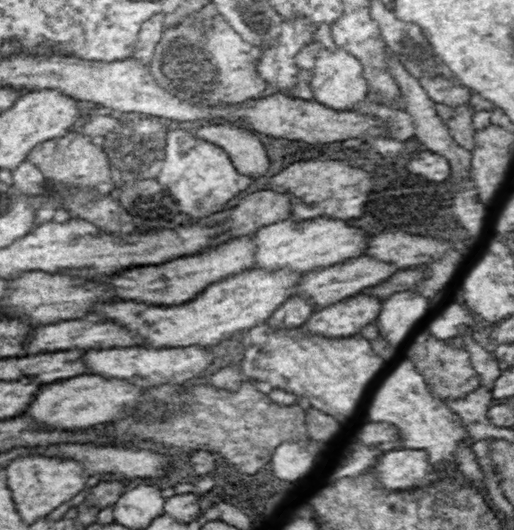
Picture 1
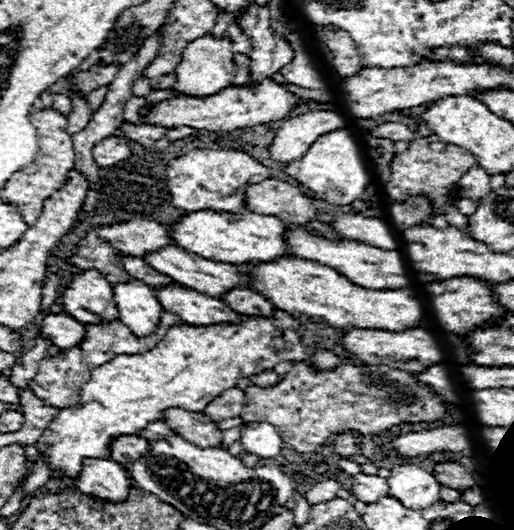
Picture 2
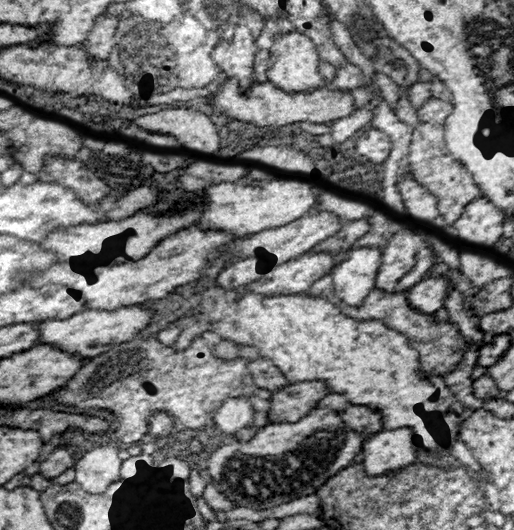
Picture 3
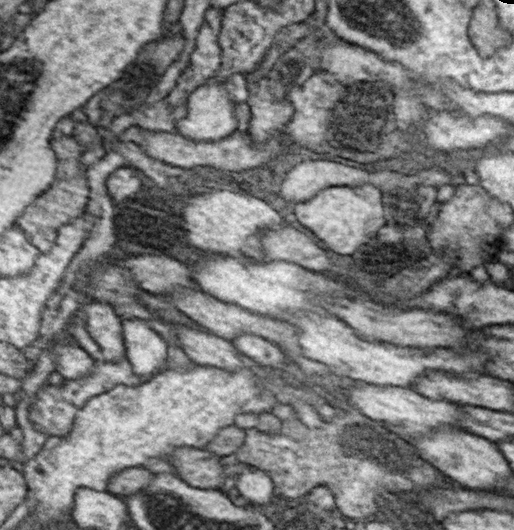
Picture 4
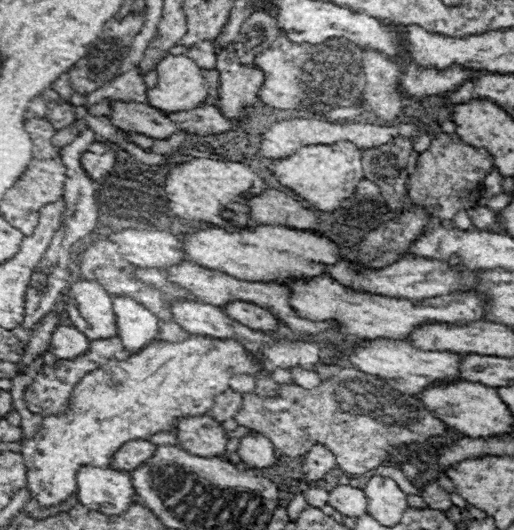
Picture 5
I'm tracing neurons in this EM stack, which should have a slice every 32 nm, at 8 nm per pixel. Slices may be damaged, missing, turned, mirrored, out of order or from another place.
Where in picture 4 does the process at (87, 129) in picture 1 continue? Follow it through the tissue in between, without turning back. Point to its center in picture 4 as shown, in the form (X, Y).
(303, 182)

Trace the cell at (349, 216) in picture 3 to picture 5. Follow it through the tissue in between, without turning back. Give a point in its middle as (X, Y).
(144, 248)

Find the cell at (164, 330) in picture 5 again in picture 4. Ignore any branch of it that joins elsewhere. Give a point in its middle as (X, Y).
(175, 358)

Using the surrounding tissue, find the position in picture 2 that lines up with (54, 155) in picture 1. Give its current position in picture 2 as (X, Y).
(447, 158)

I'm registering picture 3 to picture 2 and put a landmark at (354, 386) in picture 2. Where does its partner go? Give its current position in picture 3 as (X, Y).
(148, 362)

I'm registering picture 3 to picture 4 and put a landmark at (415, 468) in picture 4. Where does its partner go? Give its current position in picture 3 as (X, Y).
(72, 391)

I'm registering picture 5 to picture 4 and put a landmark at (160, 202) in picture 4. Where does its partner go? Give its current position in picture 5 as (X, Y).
(138, 173)

